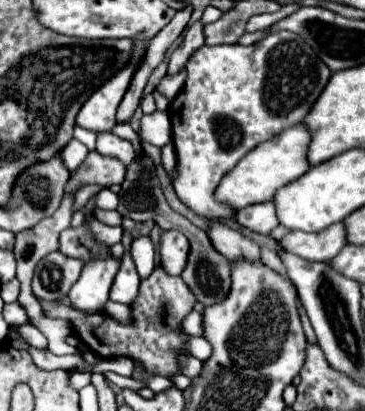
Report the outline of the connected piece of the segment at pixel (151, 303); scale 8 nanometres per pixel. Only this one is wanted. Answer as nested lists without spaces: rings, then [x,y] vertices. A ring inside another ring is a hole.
[[[161,264],[155,266],[149,278],[141,280],[139,294],[131,308],[131,324],[121,324],[109,314],[93,314],[83,320],[73,320],[73,328],[91,328],[87,332],[85,344],[91,344],[91,340],[99,340],[101,343],[115,348],[115,356],[124,356],[139,362],[145,372],[155,376],[171,378],[175,374],[181,374],[179,356],[187,354],[187,340],[189,336],[183,332],[181,322],[183,318],[193,310],[197,304],[195,294],[187,288],[181,276],[169,276]]]

